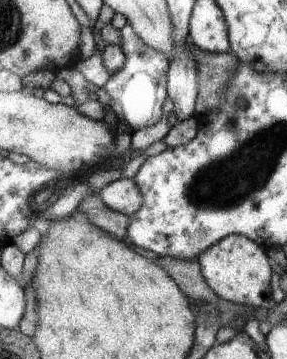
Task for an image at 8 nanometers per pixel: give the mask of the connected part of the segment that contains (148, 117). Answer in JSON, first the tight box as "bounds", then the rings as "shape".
{"bounds":[101,23,170,132],"shape":[[[126,23],[118,30],[122,36],[121,49],[125,54],[125,63],[118,72],[114,72],[108,82],[101,86],[110,96],[110,108],[119,122],[131,128],[133,132],[144,126],[152,126],[162,120],[162,104],[166,100],[167,71],[170,62],[158,49],[150,48],[145,41],[134,32],[130,24]]]}

